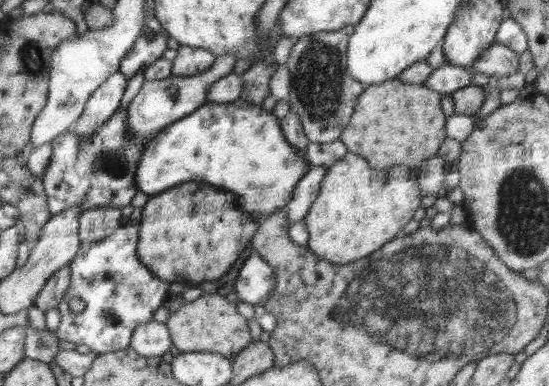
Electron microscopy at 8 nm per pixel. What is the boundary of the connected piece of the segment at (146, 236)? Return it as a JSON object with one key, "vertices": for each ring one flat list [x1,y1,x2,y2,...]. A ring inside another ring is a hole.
{"vertices":[[187,181,149,197,142,207,137,244,139,259,157,278,169,283,178,282,191,286,195,283,195,285,201,286,203,281,214,281,223,277,241,255,241,239,243,239,243,249,245,249,251,245,252,237,260,226,260,221,251,216,247,210,242,209,241,205,238,195,222,190,219,193,207,181],[215,213,221,213,223,217,231,218,229,218,229,222,225,223,209,221,211,217,215,217],[215,227,219,229,219,233,211,233,211,229,215,229]]}

